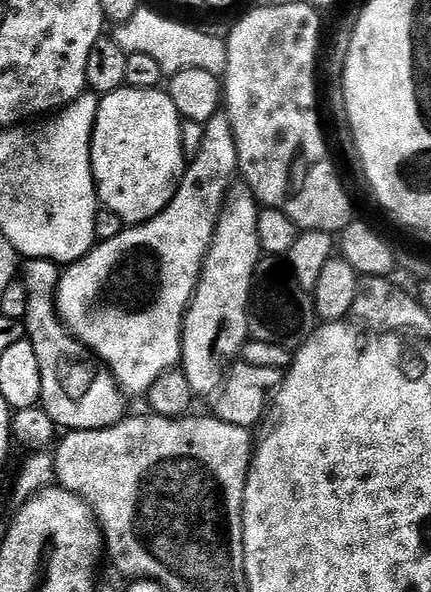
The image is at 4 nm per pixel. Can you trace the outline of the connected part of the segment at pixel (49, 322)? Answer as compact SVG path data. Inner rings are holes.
M30 260L26 265L29 266L26 269L24 266L23 280L31 300L24 320L25 336L35 347L35 355L39 359L39 376L43 378L41 408L65 431L102 429L119 423L127 413L121 387L104 364L66 332L57 315L55 298L57 284L61 282L62 266L55 261L35 260Z

